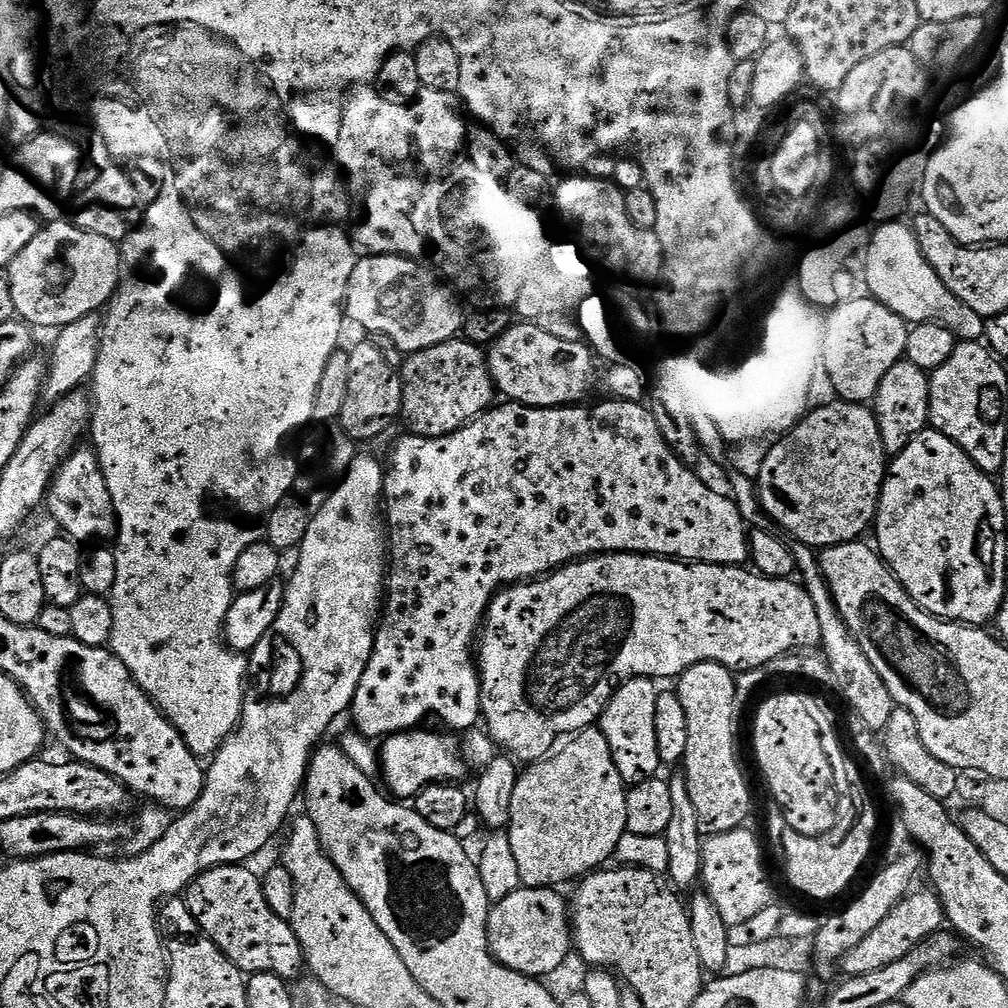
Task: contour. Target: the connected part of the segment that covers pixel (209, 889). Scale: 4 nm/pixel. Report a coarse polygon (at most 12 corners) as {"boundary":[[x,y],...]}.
{"boundary":[[248,866],[186,889],[201,930],[241,972],[305,971],[291,923]]}

